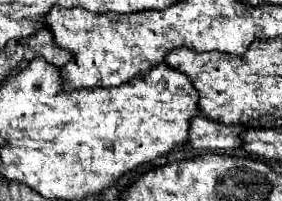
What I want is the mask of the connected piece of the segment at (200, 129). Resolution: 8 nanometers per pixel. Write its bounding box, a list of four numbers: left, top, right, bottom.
[184,115,244,149]

